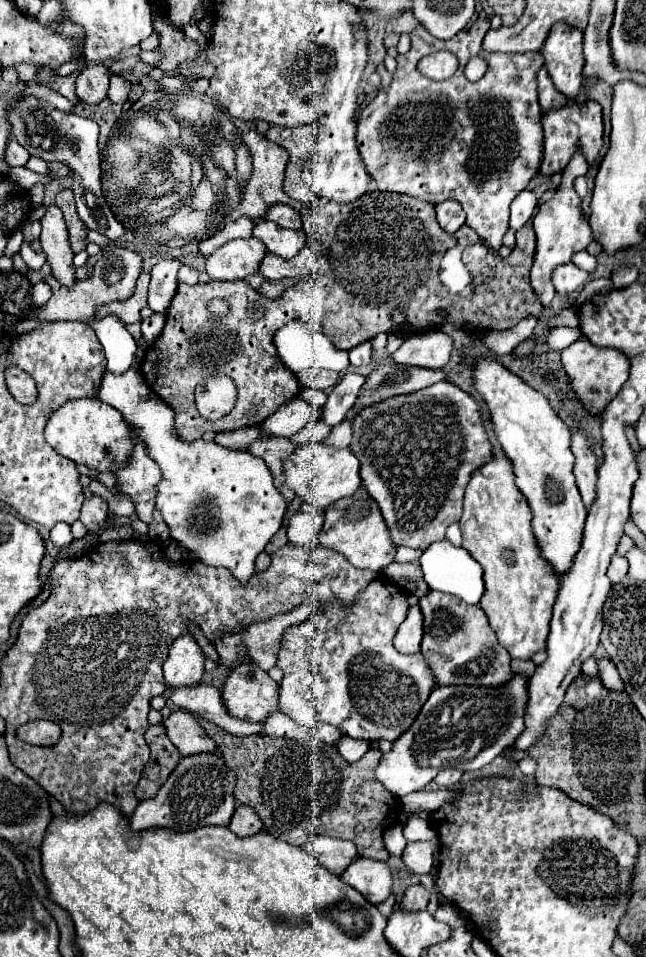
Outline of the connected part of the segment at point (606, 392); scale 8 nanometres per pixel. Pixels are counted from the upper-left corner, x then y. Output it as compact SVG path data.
M584 336L562 350L562 364L580 402L592 414L602 414L604 406L618 394L618 390L628 380L628 370L630 370L630 362L622 352L614 348L598 348Z

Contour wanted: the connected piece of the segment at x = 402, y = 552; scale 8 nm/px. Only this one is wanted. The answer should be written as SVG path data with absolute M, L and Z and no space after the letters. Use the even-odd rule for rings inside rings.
M404 546L397 547L395 561L398 563L417 562L423 551Z

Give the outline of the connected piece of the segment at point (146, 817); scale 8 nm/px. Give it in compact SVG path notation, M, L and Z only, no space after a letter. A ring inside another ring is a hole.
M196 754L190 758L182 758L174 774L170 774L158 794L150 802L138 804L138 808L130 816L130 830L142 832L168 828L174 832L190 832L200 826L228 826L236 810L236 800L232 796L234 782L234 772L226 768L220 756Z

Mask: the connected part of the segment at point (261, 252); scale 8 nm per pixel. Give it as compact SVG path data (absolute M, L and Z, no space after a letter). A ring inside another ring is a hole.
M256 238L230 240L206 258L206 272L212 280L246 280L258 272L266 252Z

